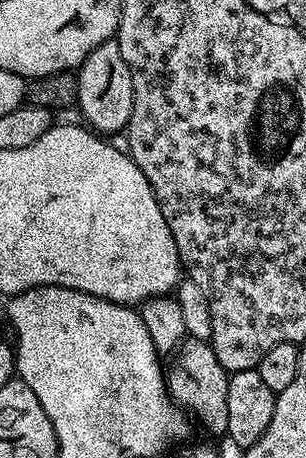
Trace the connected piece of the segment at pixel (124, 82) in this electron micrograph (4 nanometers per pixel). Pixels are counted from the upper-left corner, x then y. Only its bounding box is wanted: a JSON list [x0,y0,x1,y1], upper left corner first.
[76,39,134,134]

